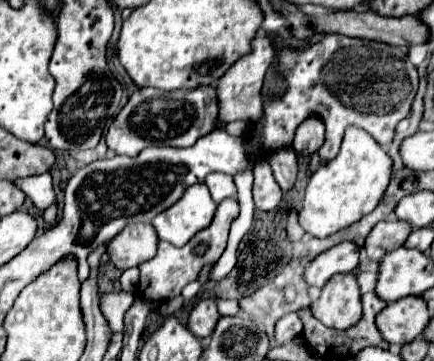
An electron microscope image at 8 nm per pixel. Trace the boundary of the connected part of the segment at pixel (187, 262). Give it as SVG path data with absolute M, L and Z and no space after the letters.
M223 199L217 207L217 213L213 217L213 223L205 229L201 229L199 233L195 233L187 245L183 247L175 247L167 241L159 241L159 251L153 259L149 259L147 263L139 265L141 269L141 281L139 281L139 291L145 297L151 297L155 301L167 301L171 297L181 295L181 289L195 281L201 267L207 263L215 263L227 245L227 237L229 237L229 227L233 223L233 219L239 215L239 203L237 199Z

